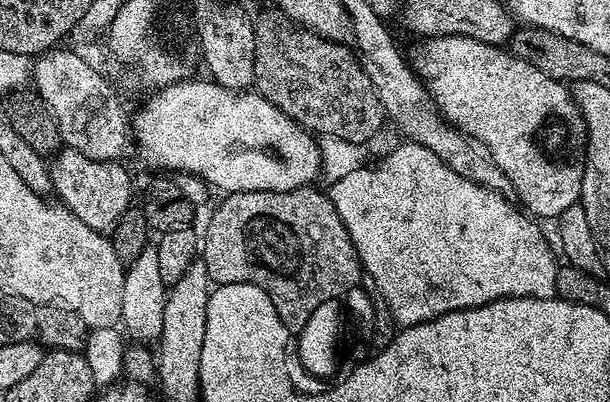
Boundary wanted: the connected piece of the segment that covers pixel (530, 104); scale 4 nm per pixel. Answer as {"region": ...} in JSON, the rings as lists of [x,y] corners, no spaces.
{"region":[[[434,35],[425,38],[417,45],[410,59],[416,75],[436,103],[440,116],[463,135],[482,141],[482,145],[490,149],[490,157],[498,169],[506,173],[510,185],[514,185],[515,198],[529,216],[540,221],[552,221],[570,209],[570,205],[580,202],[586,132],[584,118],[576,108],[571,90],[565,84],[559,79],[551,79],[542,73],[542,69],[534,69],[534,65],[522,61],[503,46],[474,41],[474,37]]]}

